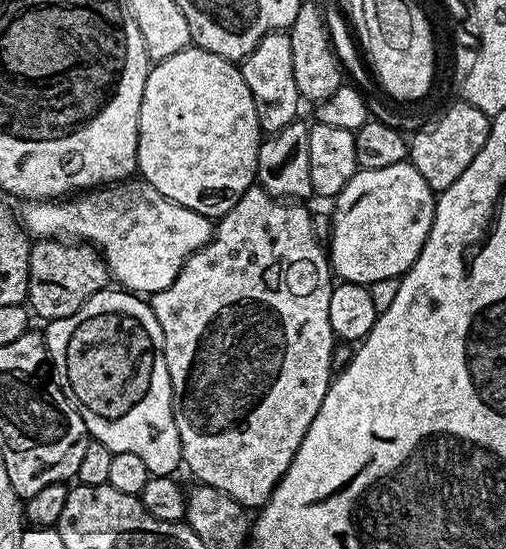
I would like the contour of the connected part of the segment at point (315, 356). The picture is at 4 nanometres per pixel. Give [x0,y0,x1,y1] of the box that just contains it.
[149,185,336,509]

